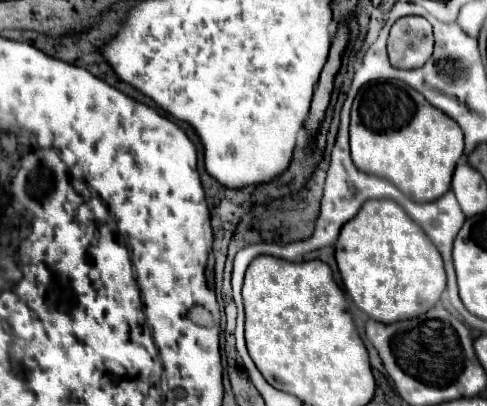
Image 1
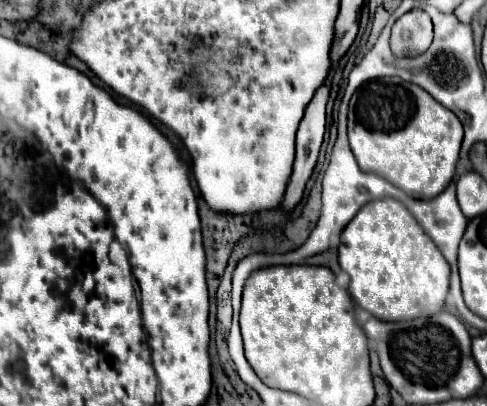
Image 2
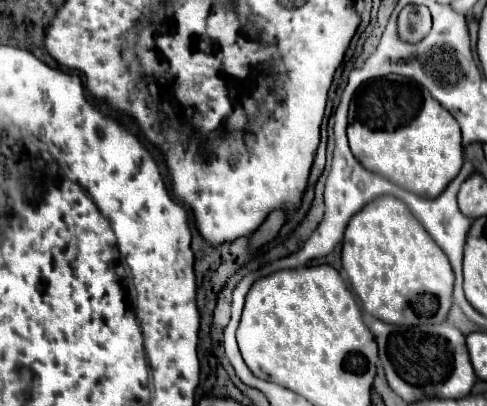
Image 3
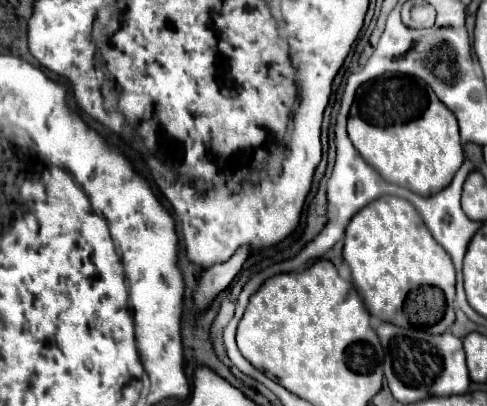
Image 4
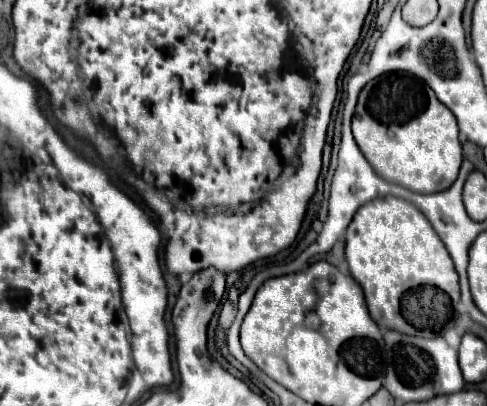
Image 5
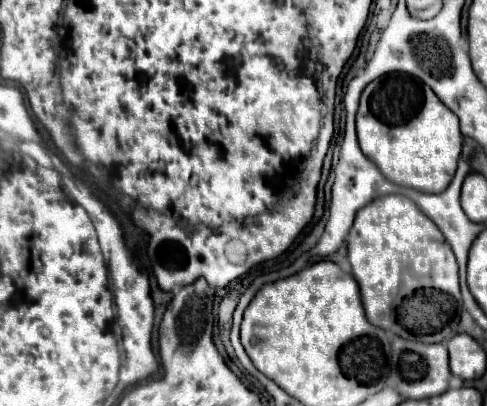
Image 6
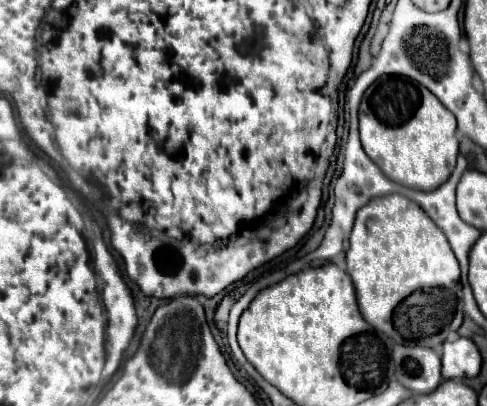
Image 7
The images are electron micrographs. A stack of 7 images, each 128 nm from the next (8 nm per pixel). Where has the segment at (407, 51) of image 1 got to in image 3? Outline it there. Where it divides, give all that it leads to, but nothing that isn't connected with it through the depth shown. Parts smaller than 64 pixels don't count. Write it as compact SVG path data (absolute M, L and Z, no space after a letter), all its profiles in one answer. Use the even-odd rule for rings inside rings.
M408 4L398 16L398 32L400 38L406 42L418 42L422 40L432 26L430 10L426 6Z

